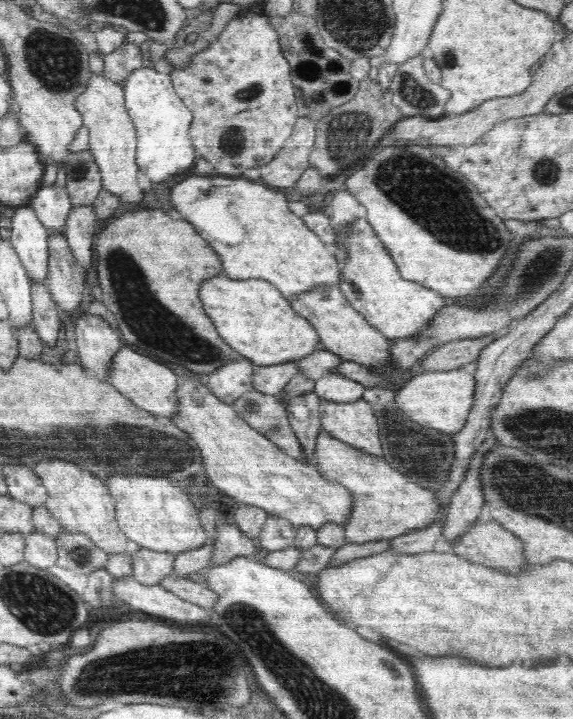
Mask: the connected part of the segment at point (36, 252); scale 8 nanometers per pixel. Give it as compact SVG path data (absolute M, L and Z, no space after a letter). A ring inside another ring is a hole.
M29 205L14 209L10 241L32 285L45 284L48 278L48 237L48 230Z

